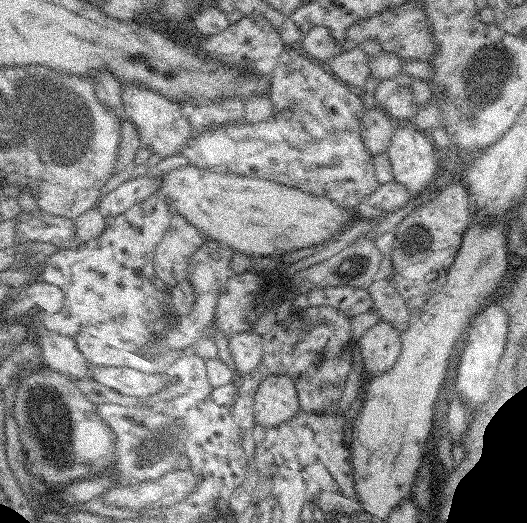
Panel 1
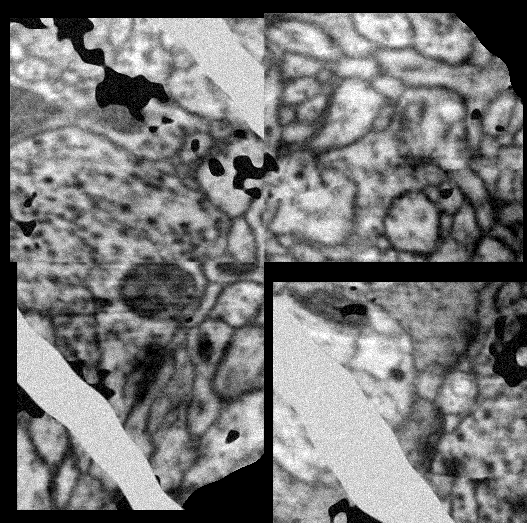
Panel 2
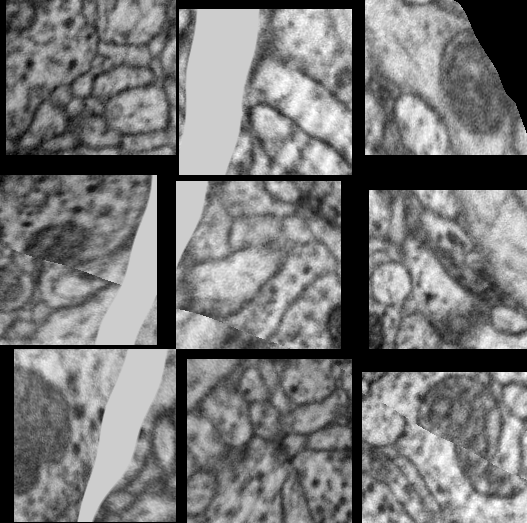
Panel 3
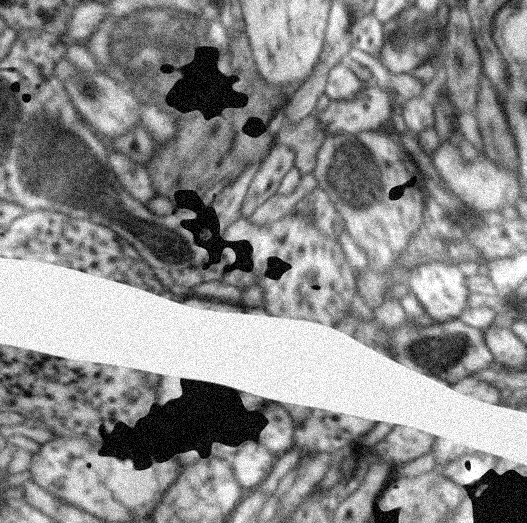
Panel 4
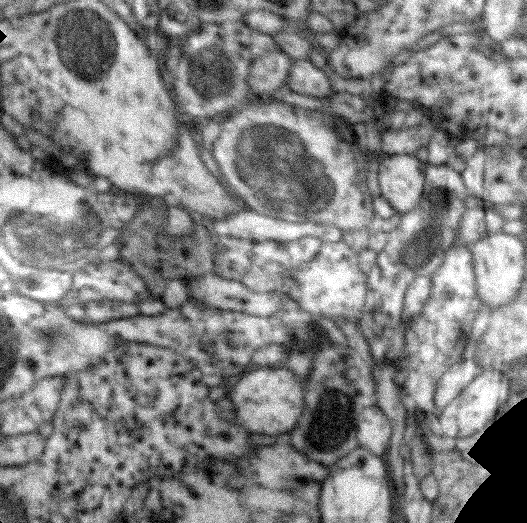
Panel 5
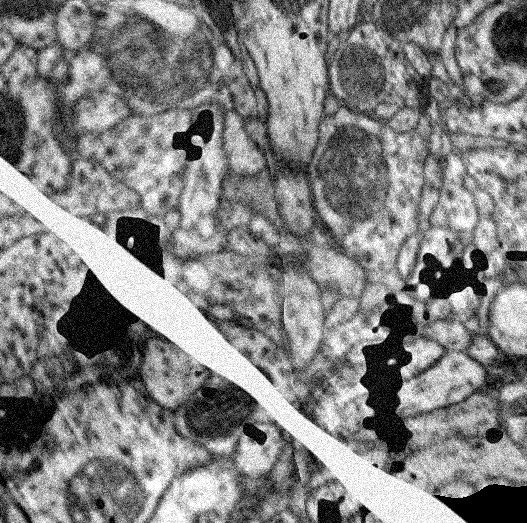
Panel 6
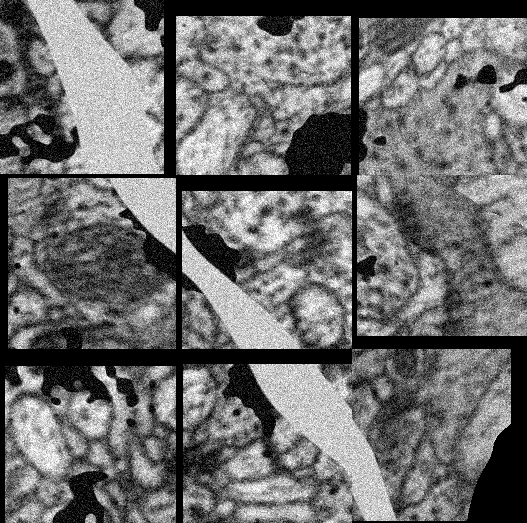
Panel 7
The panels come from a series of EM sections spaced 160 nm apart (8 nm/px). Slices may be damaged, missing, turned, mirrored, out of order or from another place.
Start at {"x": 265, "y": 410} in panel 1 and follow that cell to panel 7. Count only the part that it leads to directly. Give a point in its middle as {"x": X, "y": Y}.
{"x": 203, "y": 155}

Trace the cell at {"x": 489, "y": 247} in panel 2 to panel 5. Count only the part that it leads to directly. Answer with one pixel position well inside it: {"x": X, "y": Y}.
{"x": 497, "y": 173}

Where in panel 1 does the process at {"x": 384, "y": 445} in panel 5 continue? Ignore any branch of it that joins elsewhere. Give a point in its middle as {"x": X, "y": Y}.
{"x": 381, "y": 346}

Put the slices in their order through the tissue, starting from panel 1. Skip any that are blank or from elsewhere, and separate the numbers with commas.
1, 3, 6, 5, 4, 2, 7

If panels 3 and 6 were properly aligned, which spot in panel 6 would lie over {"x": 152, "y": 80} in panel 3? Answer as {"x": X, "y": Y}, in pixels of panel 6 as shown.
{"x": 452, "y": 305}

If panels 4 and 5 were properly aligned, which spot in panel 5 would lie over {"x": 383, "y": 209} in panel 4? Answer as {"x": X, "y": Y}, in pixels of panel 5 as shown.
{"x": 326, "y": 179}

